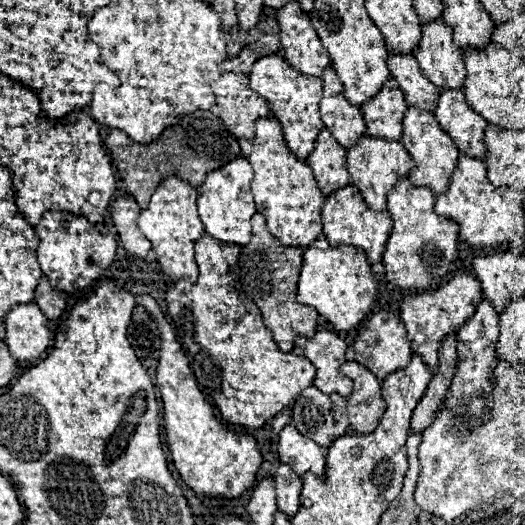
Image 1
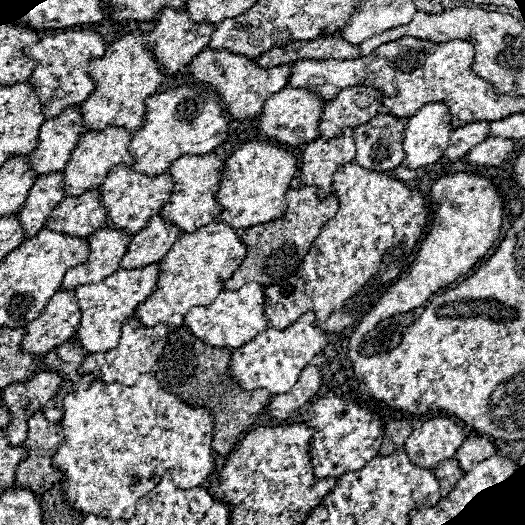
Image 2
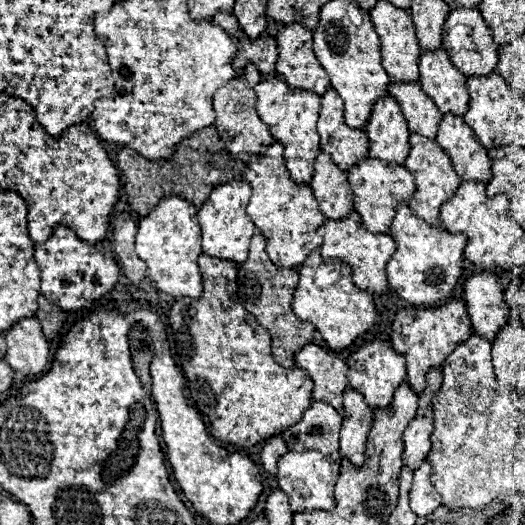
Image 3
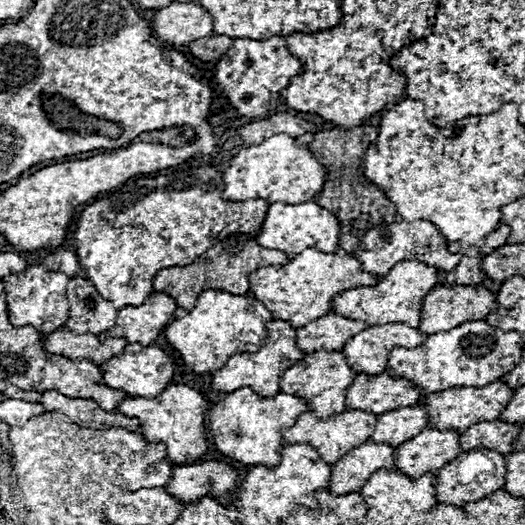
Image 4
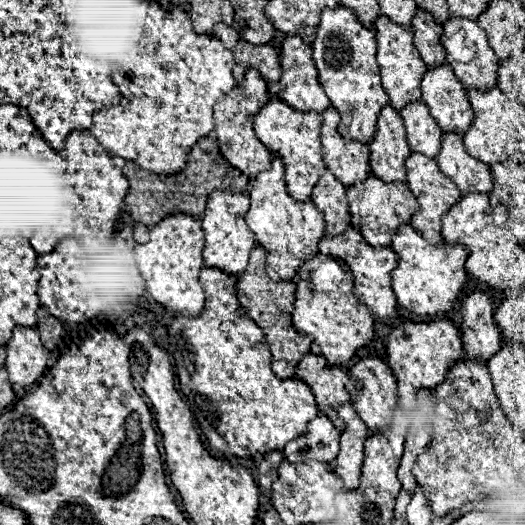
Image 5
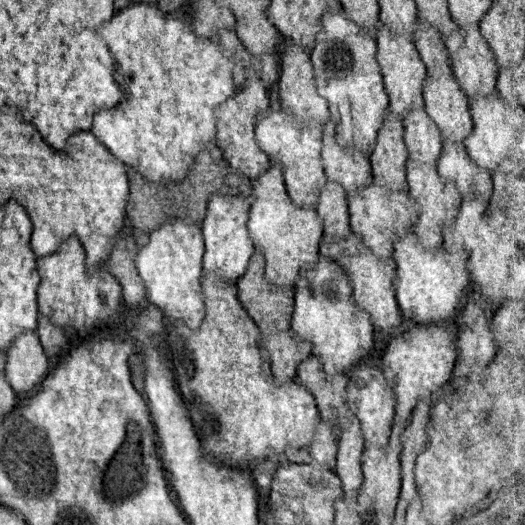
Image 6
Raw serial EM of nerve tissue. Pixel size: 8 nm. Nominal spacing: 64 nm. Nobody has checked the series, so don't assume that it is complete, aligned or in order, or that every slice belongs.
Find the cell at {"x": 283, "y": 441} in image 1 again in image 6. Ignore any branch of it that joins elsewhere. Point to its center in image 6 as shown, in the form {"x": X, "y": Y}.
{"x": 301, "y": 497}

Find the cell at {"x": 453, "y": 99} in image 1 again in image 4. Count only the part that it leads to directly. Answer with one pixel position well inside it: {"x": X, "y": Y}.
{"x": 349, "y": 474}

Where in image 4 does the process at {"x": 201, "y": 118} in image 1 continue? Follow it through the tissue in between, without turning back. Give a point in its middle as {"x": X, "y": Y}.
{"x": 359, "y": 207}

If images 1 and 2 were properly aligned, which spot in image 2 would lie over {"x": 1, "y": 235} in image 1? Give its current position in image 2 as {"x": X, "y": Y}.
{"x": 353, "y": 509}

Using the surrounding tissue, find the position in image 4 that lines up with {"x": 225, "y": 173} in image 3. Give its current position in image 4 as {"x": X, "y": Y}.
{"x": 353, "y": 229}

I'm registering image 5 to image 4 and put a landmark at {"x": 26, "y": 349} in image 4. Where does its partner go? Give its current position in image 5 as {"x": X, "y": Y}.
{"x": 358, "y": 495}

